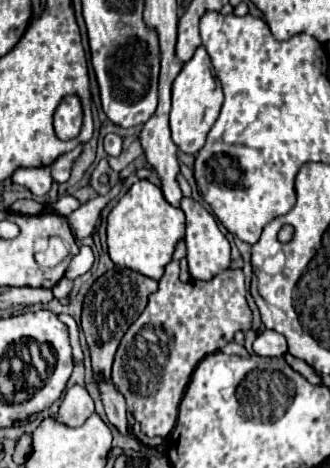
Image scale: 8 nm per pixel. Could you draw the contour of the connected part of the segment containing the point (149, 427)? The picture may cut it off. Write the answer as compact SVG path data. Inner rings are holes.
M185 242L177 244L173 262L167 264L159 290L149 296L143 314L121 338L113 360L113 382L127 400L127 410L141 424L147 436L165 438L175 422L179 402L195 366L211 352L233 342L235 332L251 328L251 310L245 300L245 276L241 270L225 270L209 282L179 280L179 260L185 256Z

